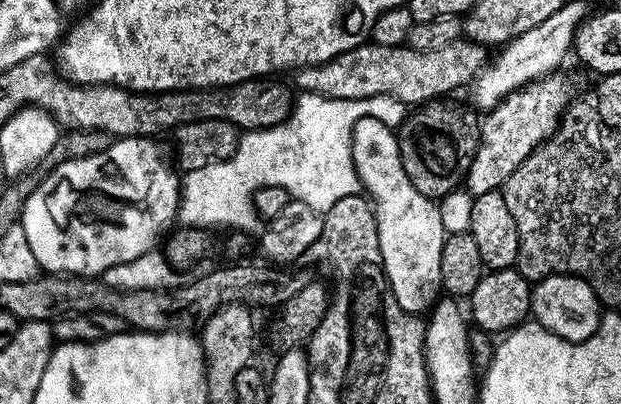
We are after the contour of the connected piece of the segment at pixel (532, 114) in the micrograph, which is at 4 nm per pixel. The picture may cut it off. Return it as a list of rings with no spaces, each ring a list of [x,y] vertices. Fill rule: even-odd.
[[[556,72],[546,74],[536,82],[518,88],[516,92],[510,92],[504,100],[484,113],[479,124],[477,153],[473,156],[467,177],[467,191],[470,196],[498,191],[504,185],[505,179],[556,132],[565,109],[571,103],[569,84],[563,73]]]

